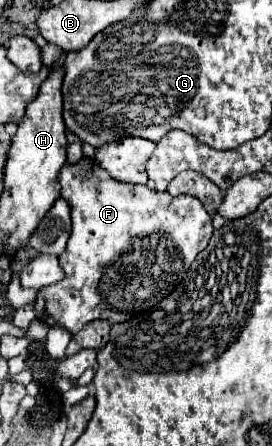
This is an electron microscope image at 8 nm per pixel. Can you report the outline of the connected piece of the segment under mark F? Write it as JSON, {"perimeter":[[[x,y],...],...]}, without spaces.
{"perimeter":[[[91,159],[65,165],[59,173],[59,181],[63,187],[61,197],[71,205],[73,231],[65,253],[59,257],[65,279],[43,287],[37,295],[35,313],[47,327],[59,325],[75,335],[89,321],[107,319],[109,323],[121,323],[151,309],[179,285],[193,259],[207,247],[213,235],[211,215],[203,209],[199,199],[191,195],[171,197],[167,191],[159,193],[147,185],[119,183]]]}

